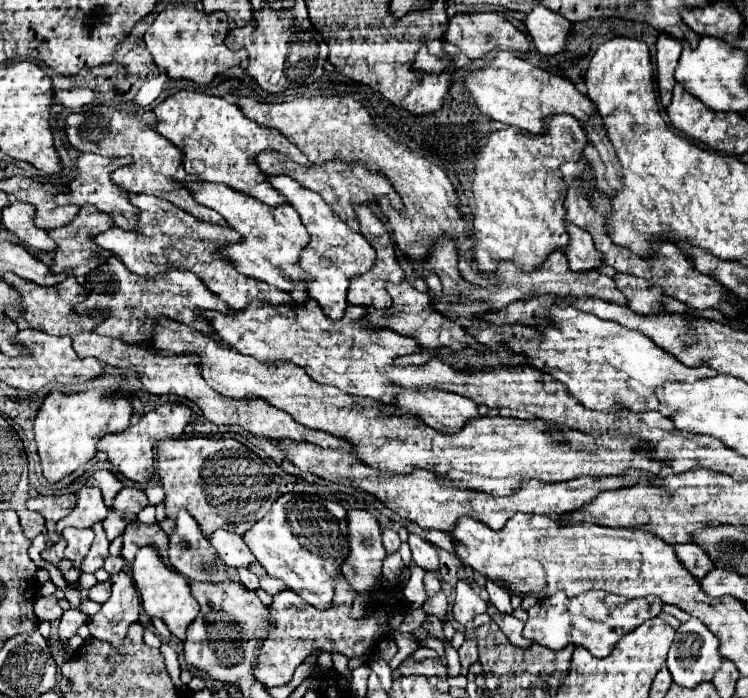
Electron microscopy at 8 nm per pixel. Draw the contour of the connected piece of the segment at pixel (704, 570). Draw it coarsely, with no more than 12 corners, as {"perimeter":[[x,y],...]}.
{"perimeter":[[677,544],[675,554],[695,576],[715,566],[697,544]]}

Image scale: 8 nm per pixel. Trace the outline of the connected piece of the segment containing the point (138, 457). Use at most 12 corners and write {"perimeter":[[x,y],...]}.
{"perimeter":[[163,404],[119,434],[105,452],[125,478],[145,484],[161,438],[177,438],[191,420],[185,404]]}

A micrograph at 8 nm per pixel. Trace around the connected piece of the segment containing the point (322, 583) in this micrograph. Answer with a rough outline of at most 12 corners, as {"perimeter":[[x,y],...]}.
{"perimeter":[[281,494],[243,542],[307,604],[347,558],[339,502]]}

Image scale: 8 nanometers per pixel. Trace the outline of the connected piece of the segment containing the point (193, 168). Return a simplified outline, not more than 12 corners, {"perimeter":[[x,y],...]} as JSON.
{"perimeter":[[179,90],[151,112],[183,168],[269,206],[255,154],[309,164],[279,130],[223,96]]}

